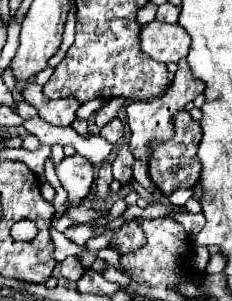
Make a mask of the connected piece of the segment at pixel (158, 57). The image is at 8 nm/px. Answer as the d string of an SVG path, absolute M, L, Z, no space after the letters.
M150 22L140 28L140 48L156 62L178 62L188 54L190 36L180 24Z

